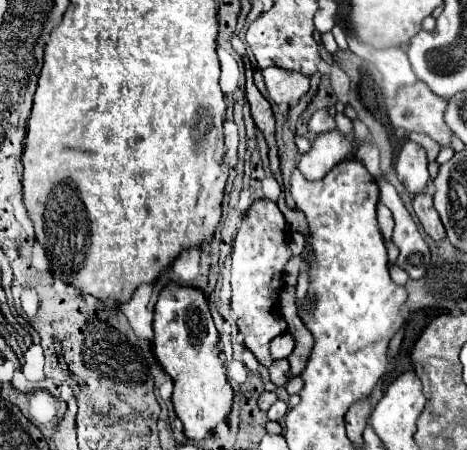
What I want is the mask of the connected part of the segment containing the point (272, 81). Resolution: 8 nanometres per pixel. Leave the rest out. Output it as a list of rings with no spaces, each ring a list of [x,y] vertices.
[[[281,67],[263,69],[263,79],[273,103],[291,103],[309,91],[309,77]]]

